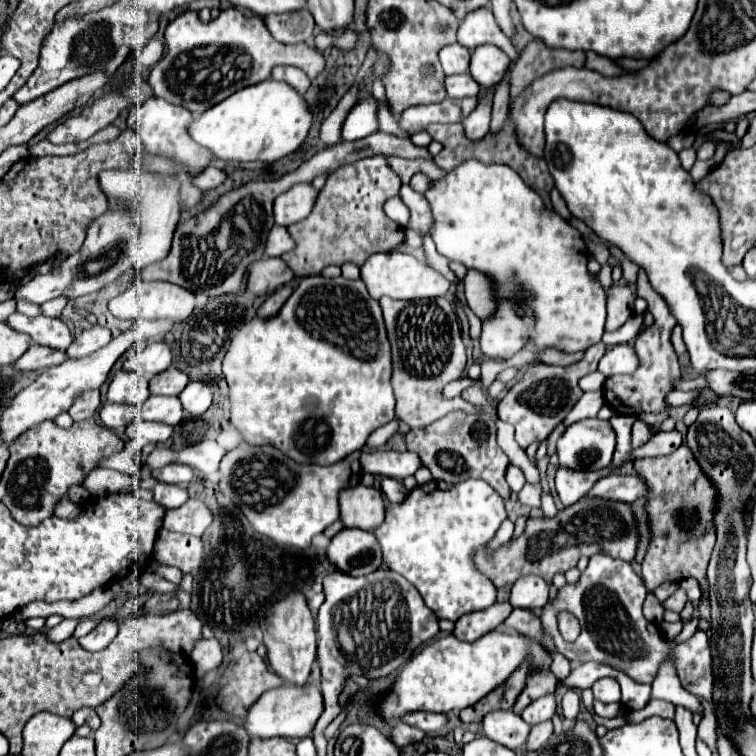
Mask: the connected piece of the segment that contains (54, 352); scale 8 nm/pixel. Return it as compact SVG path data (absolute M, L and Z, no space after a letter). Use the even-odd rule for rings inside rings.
M32 343L28 347L28 351L16 361L14 367L20 367L20 371L48 369L48 367L54 367L56 363L64 363L66 359L68 359L66 351L58 351L58 349L50 349L50 347Z

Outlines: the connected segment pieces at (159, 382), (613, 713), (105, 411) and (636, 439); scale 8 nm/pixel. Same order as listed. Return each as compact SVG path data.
M170 367L150 379L152 395L180 395L180 391L188 385L188 375L176 367Z
M594 701L594 713L598 717L604 717L604 719L612 719L612 717L618 717L622 713L622 705L620 703L602 703L602 701Z
M104 403L100 407L100 419L108 429L122 429L132 421L132 417L134 417L134 407L128 405Z
M636 419L632 425L632 447L640 447L644 443L648 443L652 437L652 425L648 425L642 419Z

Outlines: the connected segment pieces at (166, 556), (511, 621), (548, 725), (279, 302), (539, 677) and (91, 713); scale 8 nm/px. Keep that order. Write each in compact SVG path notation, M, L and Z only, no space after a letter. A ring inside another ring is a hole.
M162 529L154 545L154 559L162 565L178 567L182 573L190 573L192 569L198 569L204 559L202 541L192 535Z
M514 609L510 613L510 617L504 621L504 625L520 635L524 633L534 633L534 635L526 635L526 637L532 637L532 639L540 639L542 635L536 633L536 629L540 629L542 621L540 617L534 613L534 611L528 611L528 609Z
M544 721L544 723L540 723L540 725L534 725L532 731L530 731L530 735L528 735L526 749L528 749L528 751L538 751L538 749L542 749L542 747L546 745L546 741L550 739L552 733L554 733L554 731L552 731L552 721Z
M282 285L276 293L272 293L264 303L262 303L262 307L258 309L258 315L260 317L272 317L272 315L276 315L278 311L280 311L280 307L286 303L286 299L292 295L292 287L290 285Z
M550 671L530 673L528 679L526 679L526 687L524 687L524 691L520 693L518 701L514 703L512 711L514 711L514 713L520 713L520 711L522 711L528 703L532 703L534 699L544 697L544 695L548 695L548 693L554 693L556 685L558 685L558 681L556 681L556 677L554 677Z
M82 707L72 715L72 721L76 725L90 725L92 731L96 731L100 727L100 717L96 715L96 711L92 707Z

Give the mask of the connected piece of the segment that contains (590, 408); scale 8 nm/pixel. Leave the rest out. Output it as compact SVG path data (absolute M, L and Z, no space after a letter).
M594 391L594 393L584 393L580 397L580 401L576 403L576 407L572 407L572 411L566 415L564 419L564 427L570 427L572 423L586 419L586 417L596 417L596 413L600 411L600 407L604 405L604 397L602 391Z

